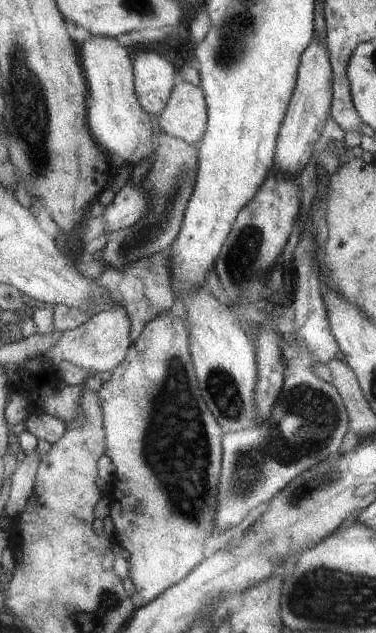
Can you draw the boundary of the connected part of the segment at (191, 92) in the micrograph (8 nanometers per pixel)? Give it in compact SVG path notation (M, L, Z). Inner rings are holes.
M179 79L165 111L158 116L162 131L200 146L209 124L209 108L202 87Z

